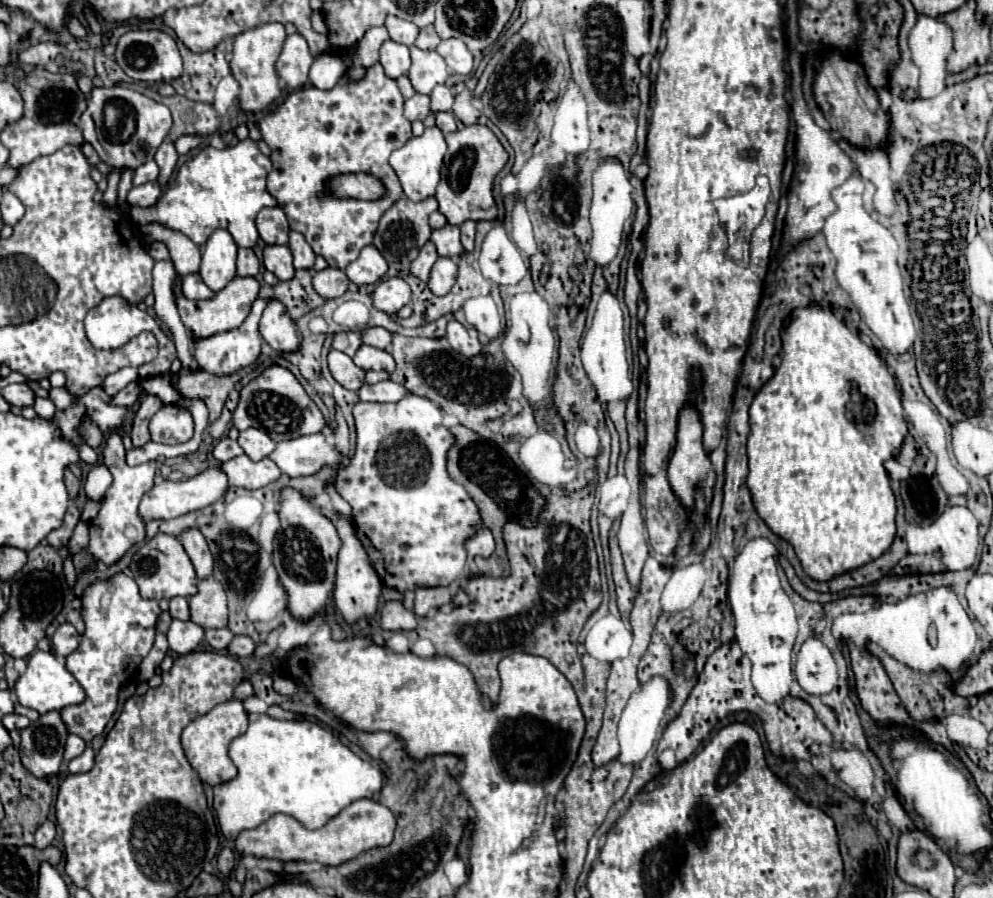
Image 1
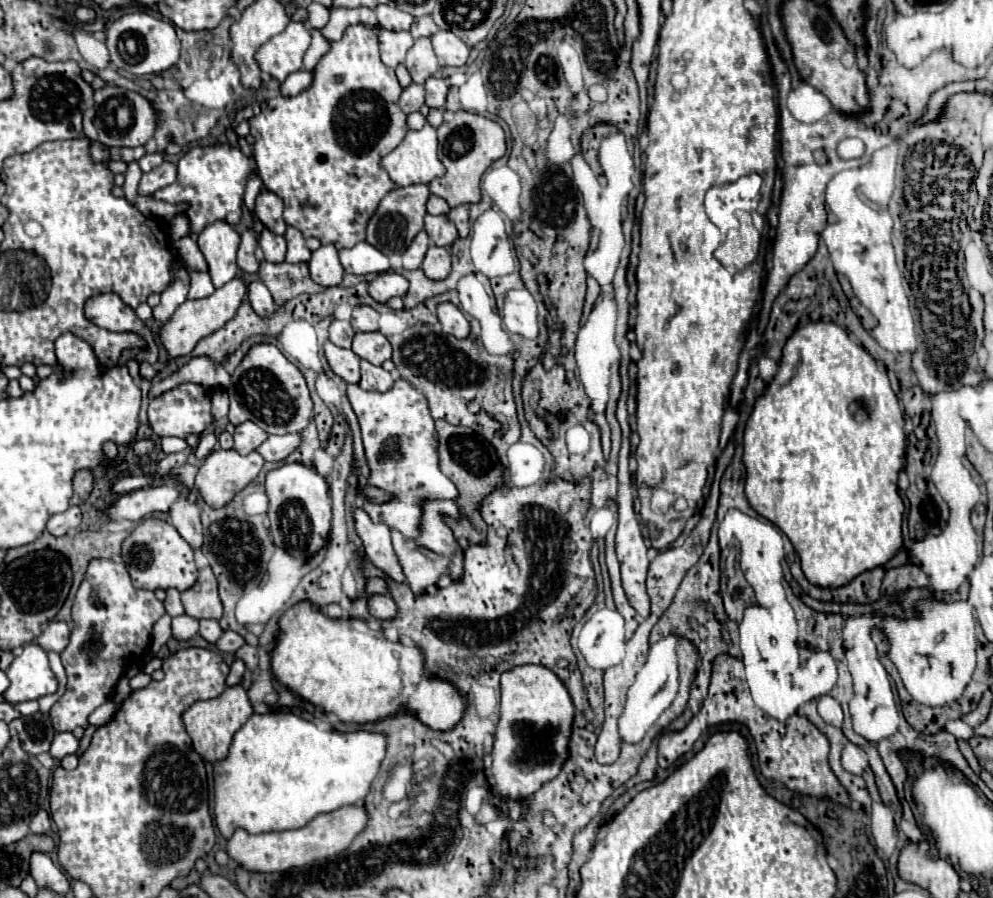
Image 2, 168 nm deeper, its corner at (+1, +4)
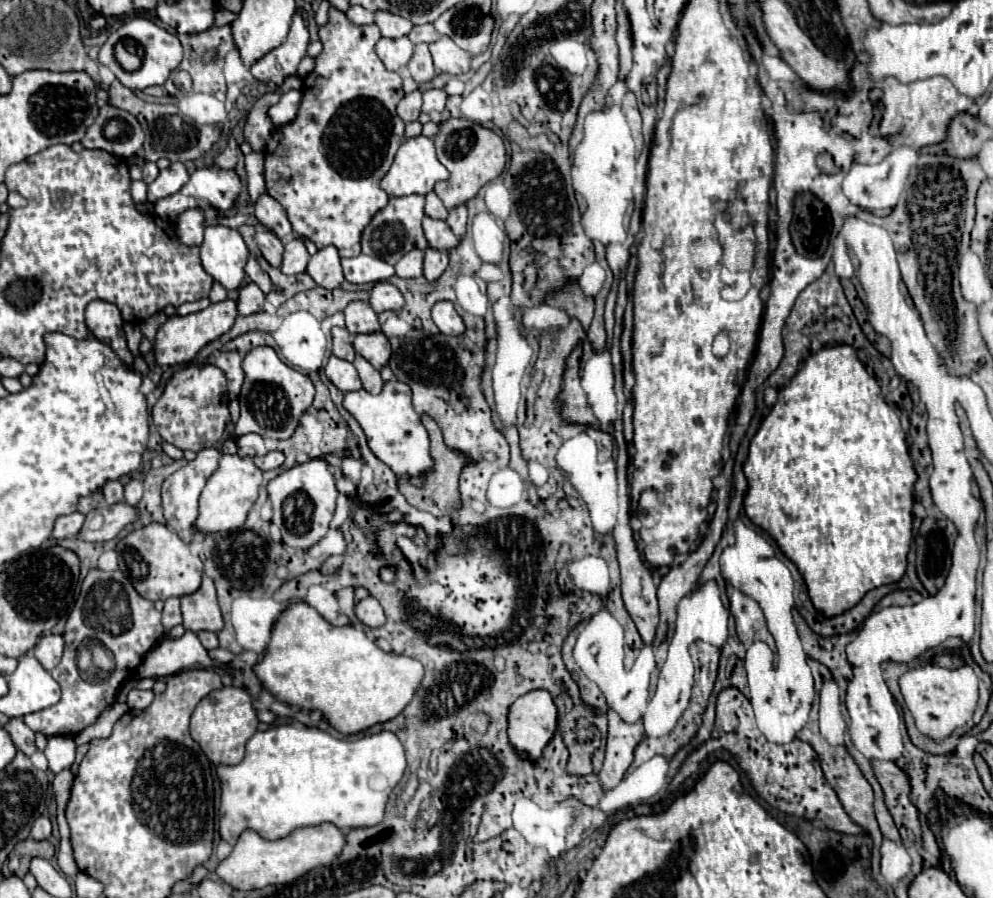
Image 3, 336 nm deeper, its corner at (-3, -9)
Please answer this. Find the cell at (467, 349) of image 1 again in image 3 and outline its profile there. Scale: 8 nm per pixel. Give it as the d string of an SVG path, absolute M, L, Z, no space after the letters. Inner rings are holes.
M437 301L431 307L431 317L443 335L459 335L465 331L463 319L457 315L451 301Z

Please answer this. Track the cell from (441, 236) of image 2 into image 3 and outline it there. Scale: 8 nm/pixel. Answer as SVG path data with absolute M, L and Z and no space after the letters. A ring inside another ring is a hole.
M423 217L423 231L425 231L425 237L429 241L429 247L433 249L453 249L459 245L459 237L453 235L451 227L441 221L441 219L431 219L431 217Z

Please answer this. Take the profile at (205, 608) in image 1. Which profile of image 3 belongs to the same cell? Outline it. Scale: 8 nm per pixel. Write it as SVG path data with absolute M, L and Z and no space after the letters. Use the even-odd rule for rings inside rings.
M207 575L203 577L203 583L195 593L185 595L181 599L181 611L183 611L183 627L187 631L219 633L223 629L223 617L217 605L215 585Z

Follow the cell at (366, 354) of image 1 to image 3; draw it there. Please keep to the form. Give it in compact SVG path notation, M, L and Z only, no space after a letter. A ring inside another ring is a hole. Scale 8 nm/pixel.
M381 331L373 333L357 333L353 339L353 347L359 355L363 355L375 369L381 369L389 363L391 347L389 339Z

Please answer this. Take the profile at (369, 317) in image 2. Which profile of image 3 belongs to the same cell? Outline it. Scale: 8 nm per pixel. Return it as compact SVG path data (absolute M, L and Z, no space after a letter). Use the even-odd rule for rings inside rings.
M351 301L343 313L349 333L373 333L381 329L377 313L365 301Z

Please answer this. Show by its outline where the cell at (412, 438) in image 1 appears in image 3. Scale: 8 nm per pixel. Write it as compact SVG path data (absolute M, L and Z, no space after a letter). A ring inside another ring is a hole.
M397 379L385 381L381 393L377 395L365 389L345 393L343 407L357 419L357 423L365 431L371 451L385 465L389 465L397 477L409 473L415 485L423 483L423 473L433 467L433 459L429 453L429 435L411 405L411 389L407 383L401 383Z

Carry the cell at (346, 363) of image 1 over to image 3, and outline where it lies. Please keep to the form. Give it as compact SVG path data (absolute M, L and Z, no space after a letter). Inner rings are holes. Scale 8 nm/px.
M335 355L329 357L329 361L325 365L325 375L343 393L361 389L361 379L359 379L357 369L353 367L353 363L343 361L343 359L335 357Z

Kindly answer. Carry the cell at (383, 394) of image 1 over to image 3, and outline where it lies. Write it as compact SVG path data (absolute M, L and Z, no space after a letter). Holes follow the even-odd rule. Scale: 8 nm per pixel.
M357 355L355 361L353 361L353 365L355 365L355 369L359 371L361 383L363 383L363 387L365 387L369 393L379 393L379 389L383 389L383 379L381 379L379 371L377 371L371 363L367 363L361 355Z

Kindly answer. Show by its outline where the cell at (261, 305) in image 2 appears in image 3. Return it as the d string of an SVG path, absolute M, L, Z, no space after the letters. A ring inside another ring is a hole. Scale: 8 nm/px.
M247 283L245 287L239 289L239 301L237 301L239 315L257 313L263 309L263 303L265 303L265 295L255 283Z

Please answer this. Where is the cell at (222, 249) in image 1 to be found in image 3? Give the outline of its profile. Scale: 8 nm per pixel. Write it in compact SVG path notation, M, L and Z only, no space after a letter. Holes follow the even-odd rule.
M209 225L205 229L205 239L201 243L201 265L203 269L215 279L219 281L227 291L237 289L245 277L245 263L247 263L249 251L243 243L243 237L239 235L237 229L231 229L227 225Z

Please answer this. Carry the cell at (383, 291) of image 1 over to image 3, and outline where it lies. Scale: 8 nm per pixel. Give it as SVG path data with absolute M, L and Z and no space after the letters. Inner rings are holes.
M379 281L373 285L373 289L369 293L369 305L375 313L393 311L393 309L397 311L403 307L403 295L391 283Z

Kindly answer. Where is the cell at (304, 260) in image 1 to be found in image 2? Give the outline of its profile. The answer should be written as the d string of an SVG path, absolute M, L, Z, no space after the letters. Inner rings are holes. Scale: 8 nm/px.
M287 226L285 240L287 240L287 256L285 256L285 262L293 262L293 264L297 264L297 262L309 262L311 250L307 248L305 236L297 228Z

